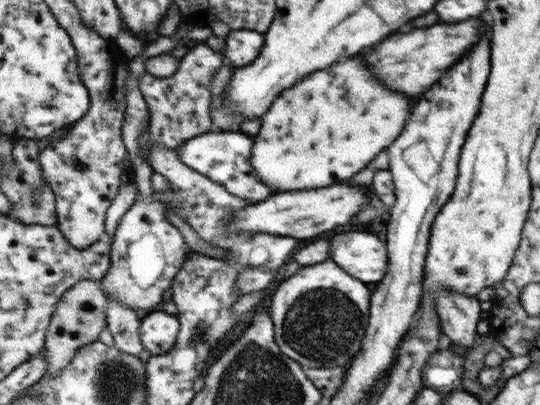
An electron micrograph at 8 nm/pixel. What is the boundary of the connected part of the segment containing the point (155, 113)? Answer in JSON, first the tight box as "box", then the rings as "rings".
{"box":[141,44,223,163],"rings":[[[198,44],[179,59],[179,68],[170,78],[158,78],[149,72],[141,78],[141,91],[151,110],[149,120],[152,122],[152,141],[142,148],[141,158],[151,163],[154,146],[160,144],[176,150],[186,140],[212,130],[209,83],[213,81],[211,77],[215,77],[215,73],[223,67],[223,59],[223,54],[213,51],[209,45]]]}

